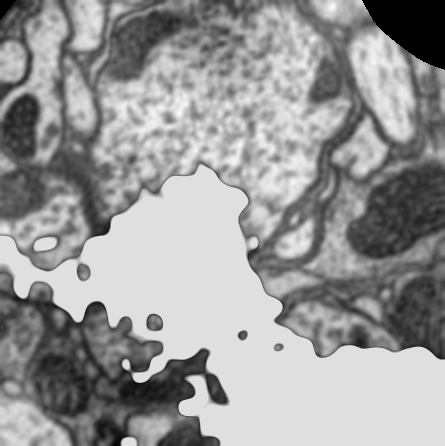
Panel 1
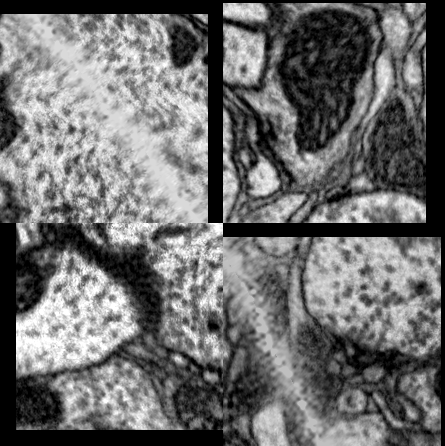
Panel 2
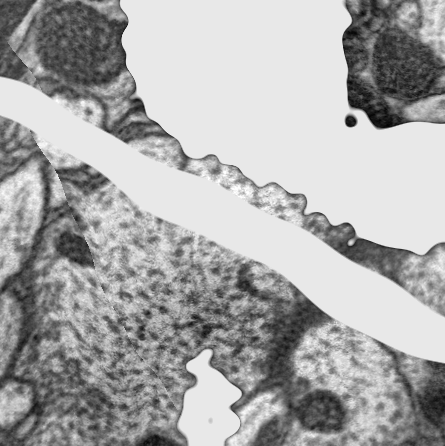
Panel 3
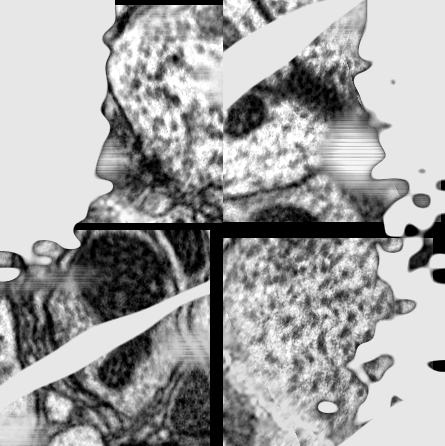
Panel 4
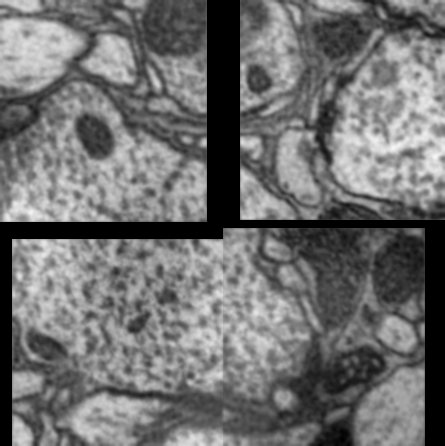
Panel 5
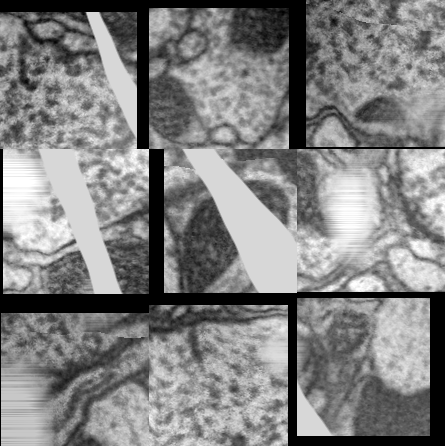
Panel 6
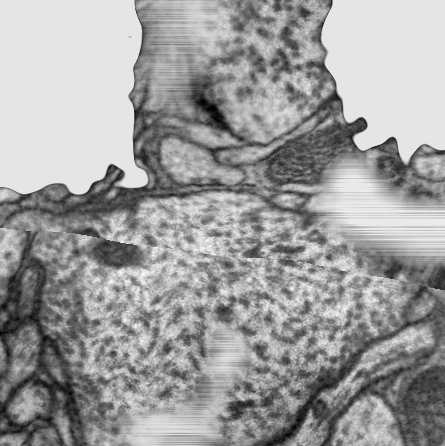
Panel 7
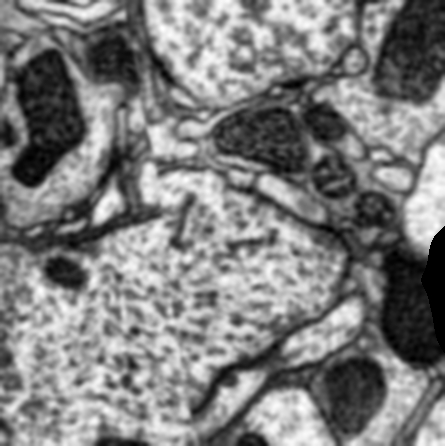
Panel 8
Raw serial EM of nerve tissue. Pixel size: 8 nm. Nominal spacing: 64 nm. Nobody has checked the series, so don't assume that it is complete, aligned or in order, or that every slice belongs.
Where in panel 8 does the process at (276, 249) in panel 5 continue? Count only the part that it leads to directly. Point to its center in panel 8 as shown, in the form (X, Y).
(240, 179)

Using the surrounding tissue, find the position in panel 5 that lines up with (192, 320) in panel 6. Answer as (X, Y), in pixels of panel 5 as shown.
(184, 154)

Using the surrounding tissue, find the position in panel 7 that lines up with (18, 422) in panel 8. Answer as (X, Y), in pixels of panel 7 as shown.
(101, 417)

